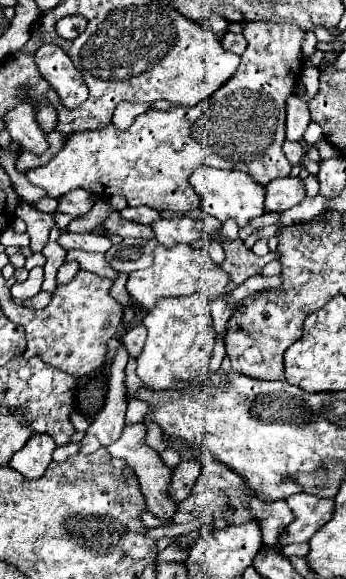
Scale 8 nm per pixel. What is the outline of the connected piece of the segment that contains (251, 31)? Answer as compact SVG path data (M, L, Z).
M253 21L245 24L243 36L249 44L241 54L241 64L235 76L213 96L189 108L147 110L125 132L119 132L113 124L93 132L75 132L47 166L27 172L29 182L43 188L49 198L85 188L97 196L123 194L129 206L191 212L201 206L201 198L193 192L189 176L203 164L245 172L261 186L267 186L273 178L289 176L291 164L281 150L285 142L285 100L295 92L303 72L301 44L305 30L293 24Z

